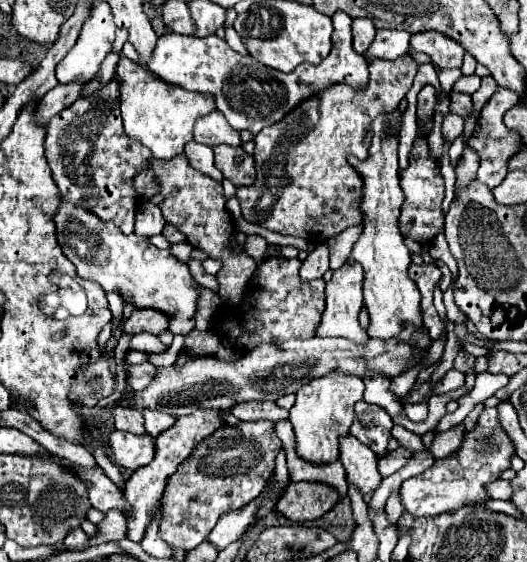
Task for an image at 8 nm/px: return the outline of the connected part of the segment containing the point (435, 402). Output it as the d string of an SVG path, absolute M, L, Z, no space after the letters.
M459 387L457 391L449 391L449 393L443 393L443 395L433 395L428 401L428 418L423 422L413 422L406 415L403 410L401 415L393 418L394 424L402 425L411 433L423 437L427 431L435 431L437 423L441 421L441 417L445 415L445 405L451 401L451 399L459 399L463 395L467 395L471 389L469 387Z

